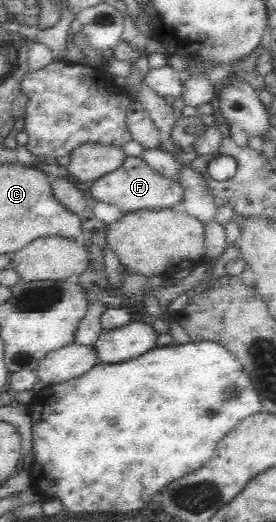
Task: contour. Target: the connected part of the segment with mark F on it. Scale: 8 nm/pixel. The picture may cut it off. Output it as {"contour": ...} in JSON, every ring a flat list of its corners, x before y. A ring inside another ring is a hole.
{"contour":[[128,156,124,166,98,179,90,189,96,200,111,204,125,213,140,209,162,209,177,206,183,195,181,181,153,170,140,156]]}

